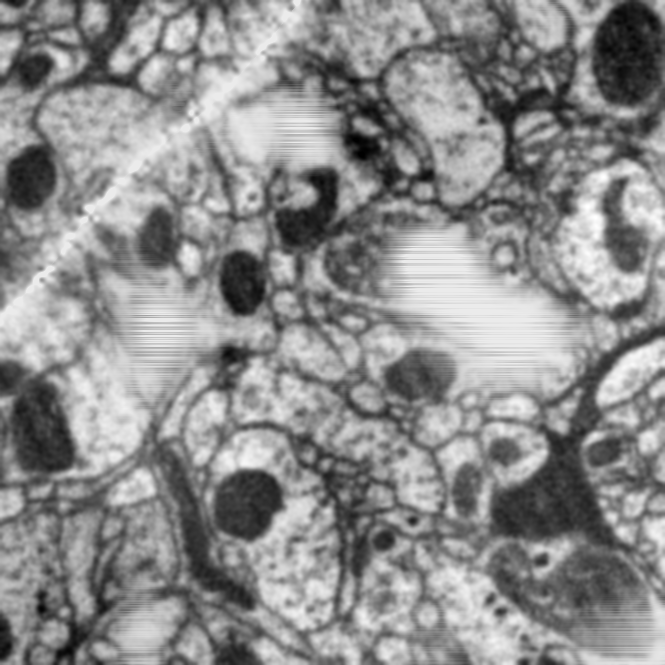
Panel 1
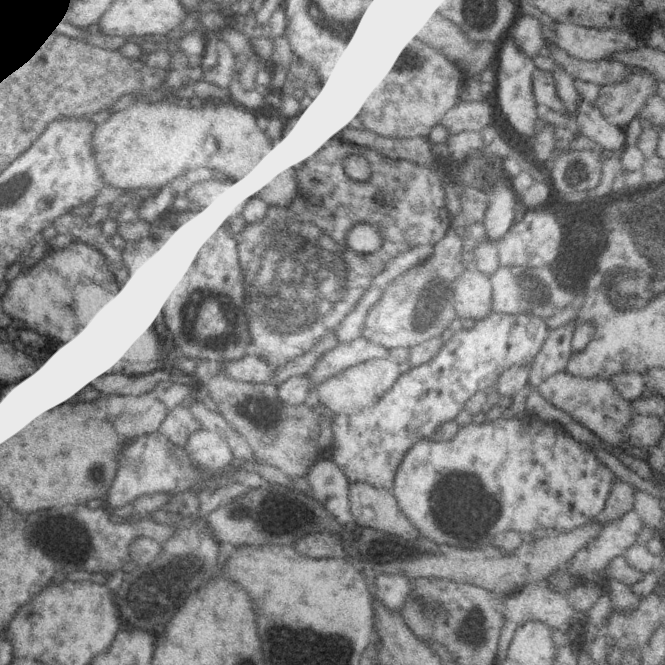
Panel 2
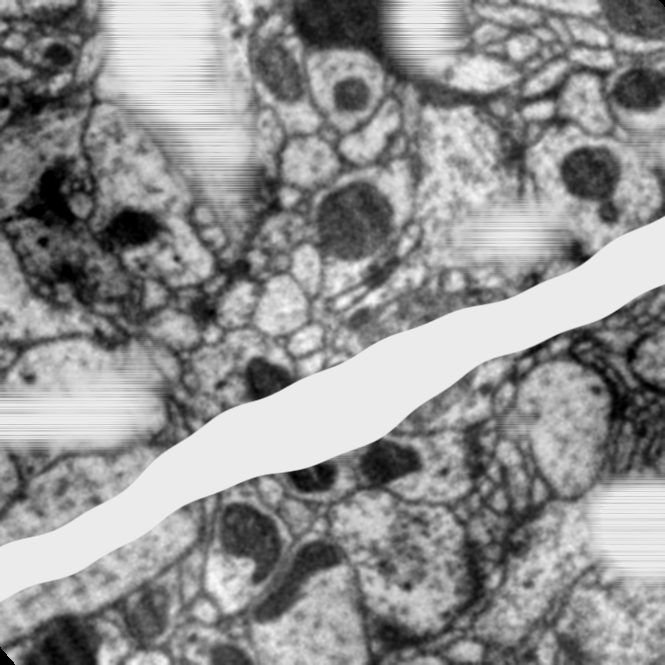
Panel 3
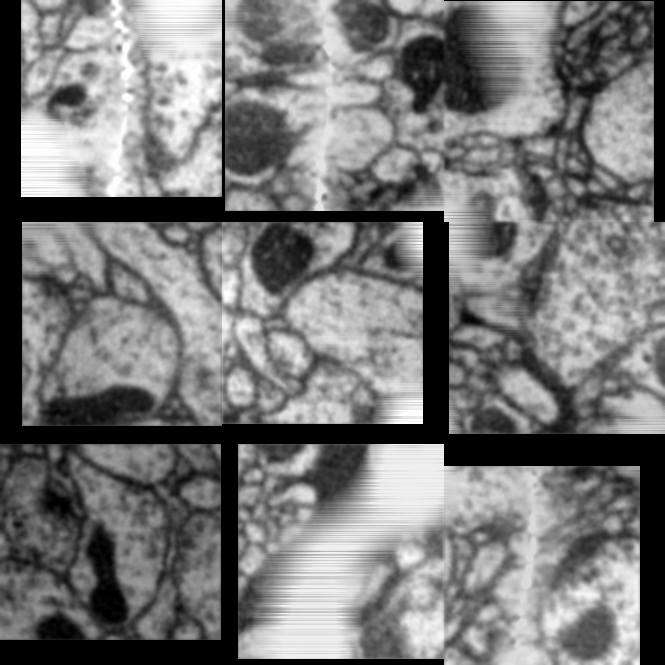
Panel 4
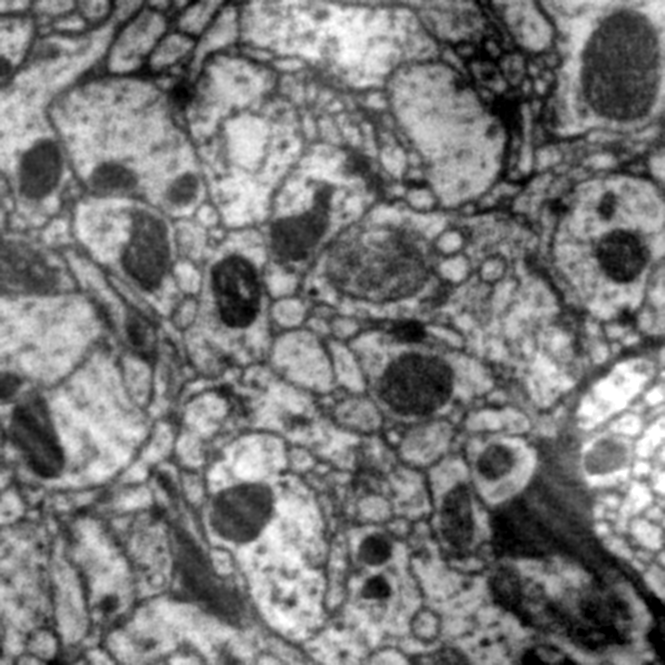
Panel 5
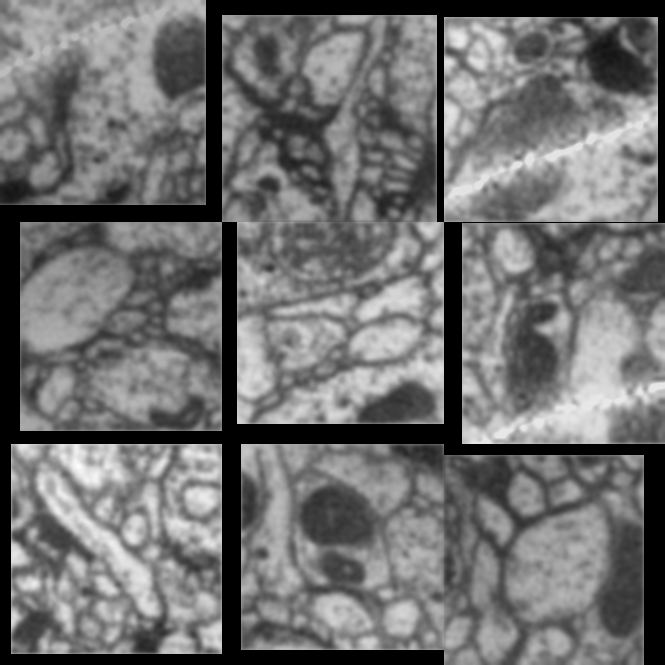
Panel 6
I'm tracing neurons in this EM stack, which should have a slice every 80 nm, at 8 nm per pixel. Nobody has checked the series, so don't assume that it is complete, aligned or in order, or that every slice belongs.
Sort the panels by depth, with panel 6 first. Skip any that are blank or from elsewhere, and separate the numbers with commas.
6, 2, 1, 5, 3, 4

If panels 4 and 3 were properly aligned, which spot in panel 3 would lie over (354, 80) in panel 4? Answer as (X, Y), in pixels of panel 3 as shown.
(320, 341)

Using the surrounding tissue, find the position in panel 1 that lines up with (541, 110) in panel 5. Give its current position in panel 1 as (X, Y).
(548, 102)

